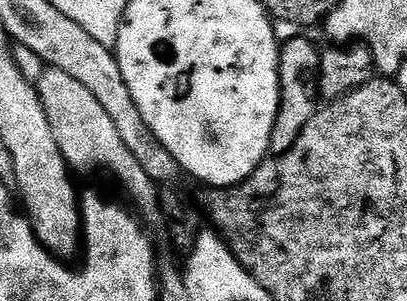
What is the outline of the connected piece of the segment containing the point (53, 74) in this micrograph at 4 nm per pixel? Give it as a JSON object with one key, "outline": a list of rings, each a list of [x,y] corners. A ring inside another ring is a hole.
{"outline":[[[45,67],[38,81],[38,91],[42,110],[46,110],[46,122],[50,122],[50,131],[58,141],[58,150],[62,150],[62,158],[68,163],[69,169],[77,173],[78,171],[96,172],[99,168],[104,172],[113,172],[124,183],[129,198],[136,203],[135,211],[145,212],[146,215],[155,217],[158,212],[158,185],[150,178],[150,174],[146,174],[146,170],[142,170],[142,166],[138,166],[138,158],[134,158],[134,154],[126,150],[126,142],[122,142],[122,137],[118,135],[118,126],[114,118],[110,118],[110,114],[102,110],[102,102],[98,102],[98,98],[94,98],[94,94],[90,94],[90,90],[86,90],[86,86],[78,82],[78,78],[70,78],[70,74],[65,74],[63,70],[57,68]]]}

